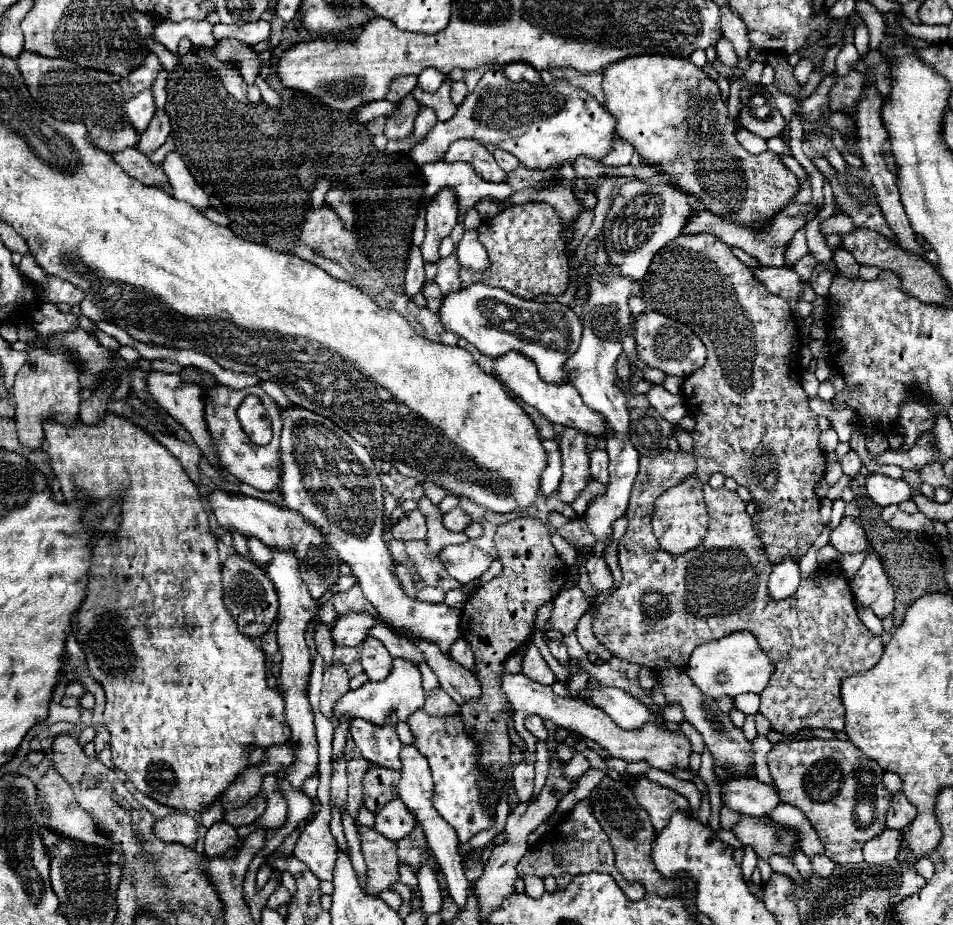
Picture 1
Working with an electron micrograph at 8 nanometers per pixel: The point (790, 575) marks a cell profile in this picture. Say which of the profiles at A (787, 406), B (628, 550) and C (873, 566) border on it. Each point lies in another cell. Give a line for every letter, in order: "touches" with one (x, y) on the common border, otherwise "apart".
A: touches (785, 558)
B: touches (771, 596)
C: apart

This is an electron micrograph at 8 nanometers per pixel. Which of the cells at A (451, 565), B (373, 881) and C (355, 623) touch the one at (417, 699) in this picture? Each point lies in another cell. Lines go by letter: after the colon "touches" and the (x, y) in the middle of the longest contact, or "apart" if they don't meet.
A: apart
B: apart
C: apart

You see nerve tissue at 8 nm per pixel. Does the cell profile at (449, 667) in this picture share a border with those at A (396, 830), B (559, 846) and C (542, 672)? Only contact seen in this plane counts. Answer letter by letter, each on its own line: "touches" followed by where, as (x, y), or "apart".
A: apart
B: apart
C: apart

